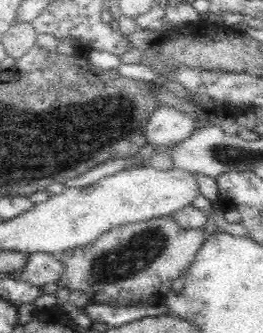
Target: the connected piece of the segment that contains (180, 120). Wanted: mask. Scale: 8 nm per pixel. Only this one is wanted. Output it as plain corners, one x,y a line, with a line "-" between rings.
159,104
145,123
146,141
159,148
175,146
191,135
196,121
195,115

